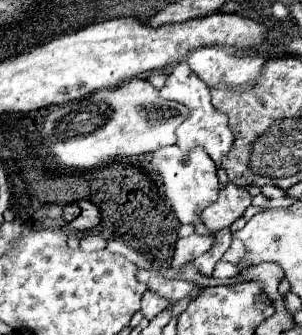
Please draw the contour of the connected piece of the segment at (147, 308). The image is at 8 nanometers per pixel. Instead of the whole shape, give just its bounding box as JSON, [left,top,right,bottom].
[141,289,169,319]

